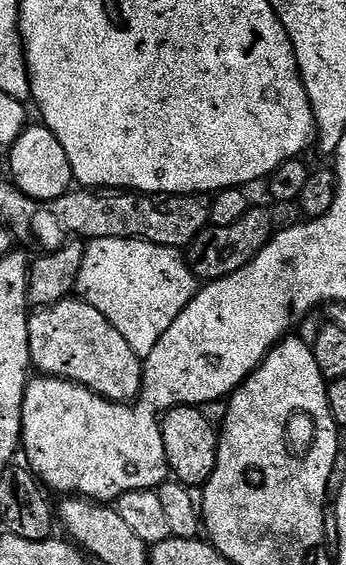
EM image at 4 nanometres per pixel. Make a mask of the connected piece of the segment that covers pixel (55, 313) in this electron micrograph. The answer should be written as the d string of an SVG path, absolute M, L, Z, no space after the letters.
M68 297L52 307L38 308L27 324L31 362L36 372L80 383L114 403L130 403L139 398L143 359L129 349L129 341L93 305L78 297Z

